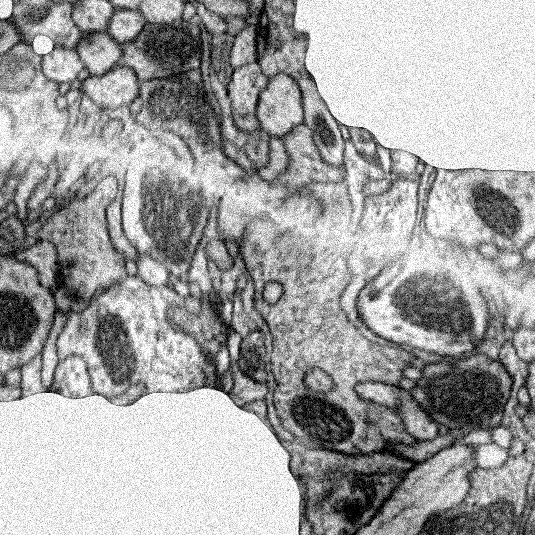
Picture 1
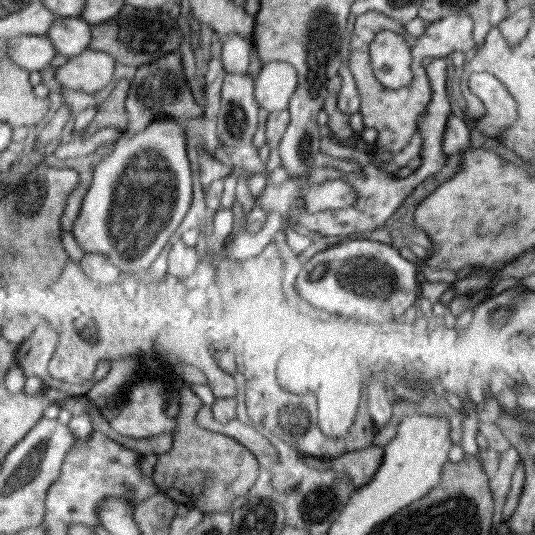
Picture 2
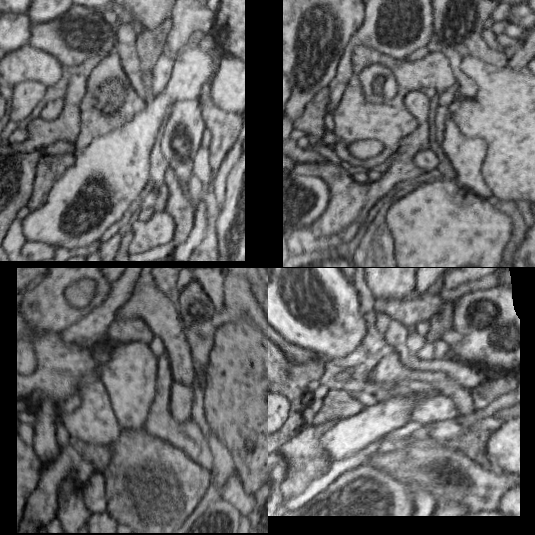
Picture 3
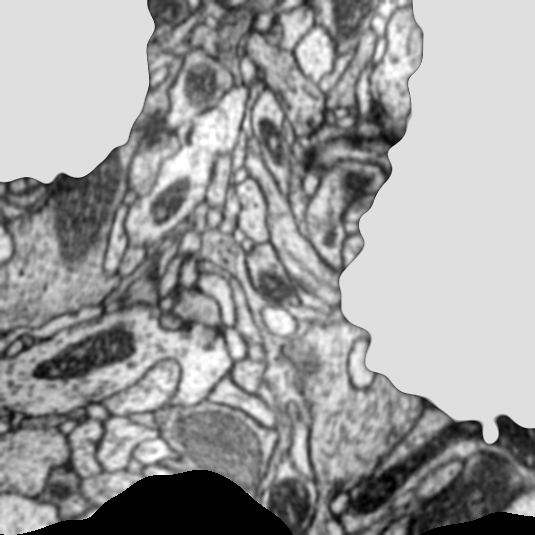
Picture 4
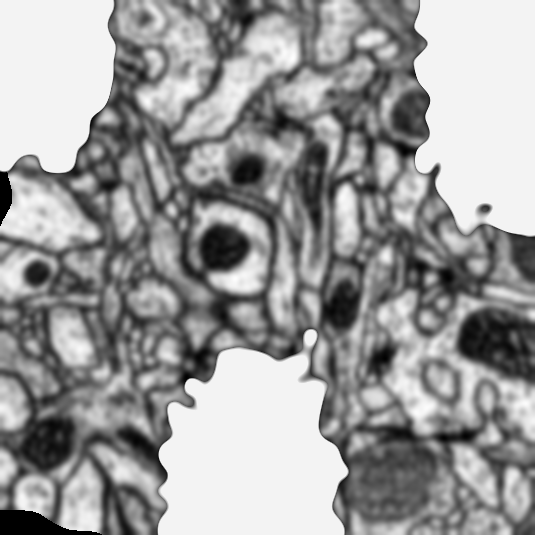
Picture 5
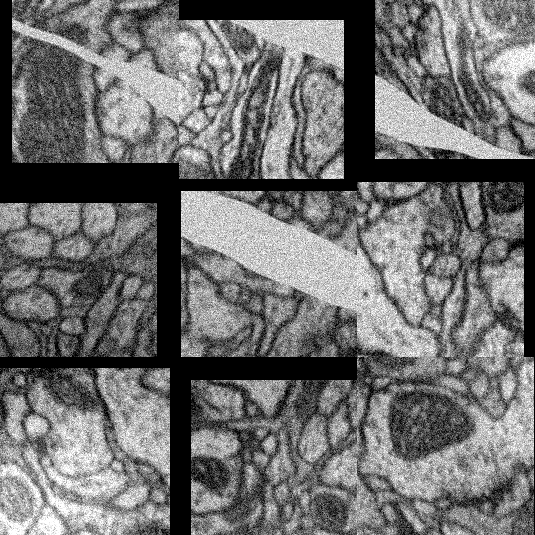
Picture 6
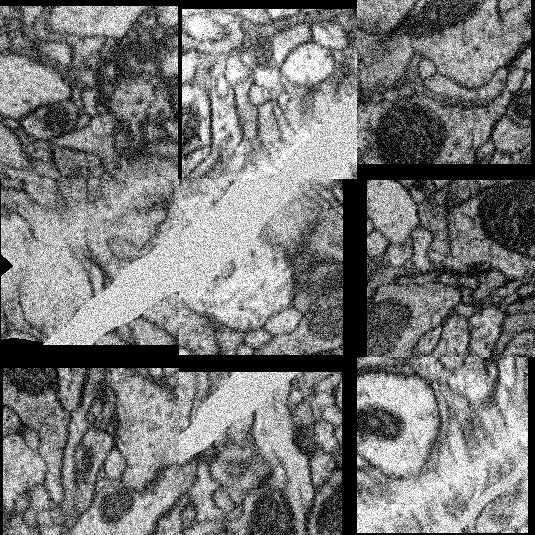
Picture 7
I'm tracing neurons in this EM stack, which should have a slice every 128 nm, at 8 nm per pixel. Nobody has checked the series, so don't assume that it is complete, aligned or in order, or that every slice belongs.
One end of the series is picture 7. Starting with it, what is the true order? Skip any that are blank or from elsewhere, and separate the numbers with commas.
7, 6, 5, 4, 3, 2, 1

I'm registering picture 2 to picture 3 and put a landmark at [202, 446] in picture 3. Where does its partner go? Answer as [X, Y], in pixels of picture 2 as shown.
[246, 437]

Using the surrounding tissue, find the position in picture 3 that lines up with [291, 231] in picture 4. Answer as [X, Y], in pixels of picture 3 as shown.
[187, 250]

